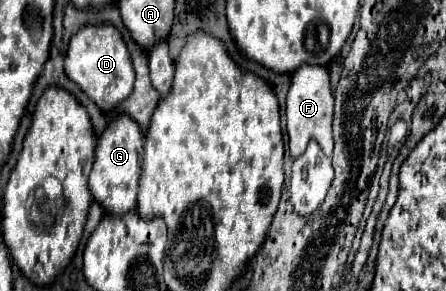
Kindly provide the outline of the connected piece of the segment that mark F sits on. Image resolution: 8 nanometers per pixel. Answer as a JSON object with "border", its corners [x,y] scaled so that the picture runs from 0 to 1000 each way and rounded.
{"border":[[[673,227],[655,254],[655,289],[641,337],[641,447],[650,474],[650,529],[668,543],[682,529],[695,481],[709,481],[731,536],[744,529],[744,392],[749,392],[749,323],[740,302],[735,241],[726,227]]]}

